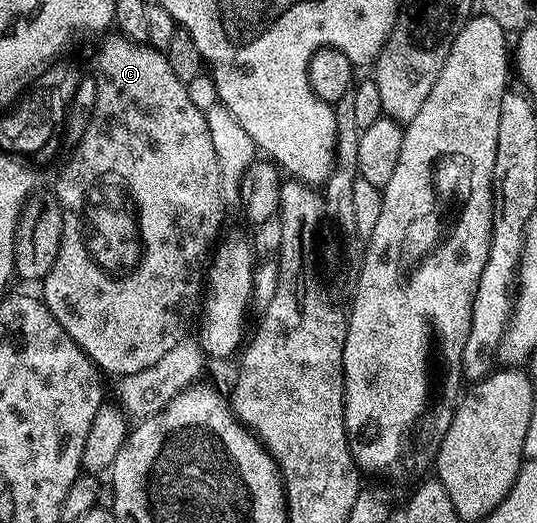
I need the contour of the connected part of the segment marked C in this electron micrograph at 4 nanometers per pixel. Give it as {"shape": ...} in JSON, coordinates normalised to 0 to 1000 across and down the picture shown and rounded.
{"shape":[[[223,67],[209,69],[197,69],[184,86],[188,103],[181,109],[181,124],[177,122],[181,199],[169,210],[173,226],[168,228],[166,241],[162,231],[149,249],[151,272],[145,273],[136,302],[123,312],[102,356],[104,373],[117,396],[117,457],[110,488],[80,539],[80,574],[95,602],[102,602],[102,610],[117,625],[117,633],[132,641],[136,654],[173,688],[190,715],[210,713],[212,723],[222,723],[251,717],[251,709],[285,700],[300,681],[318,671],[318,663],[326,663],[326,656],[346,650],[350,637],[345,635],[358,614],[361,620],[363,600],[378,568],[378,516],[406,459],[404,444],[410,442],[412,421],[419,415],[423,379],[412,356],[408,304],[400,296],[400,279],[393,275],[393,250],[385,250],[382,218],[356,197],[348,163],[326,147],[309,103],[276,82],[253,86]]]}

